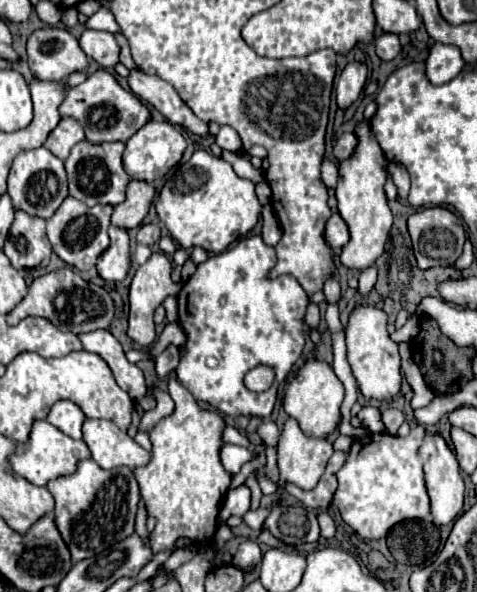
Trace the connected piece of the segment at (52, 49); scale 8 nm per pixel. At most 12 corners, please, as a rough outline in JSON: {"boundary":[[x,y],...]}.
{"boundary":[[65,28],[27,40],[27,64],[39,80],[87,70],[79,40]]}

